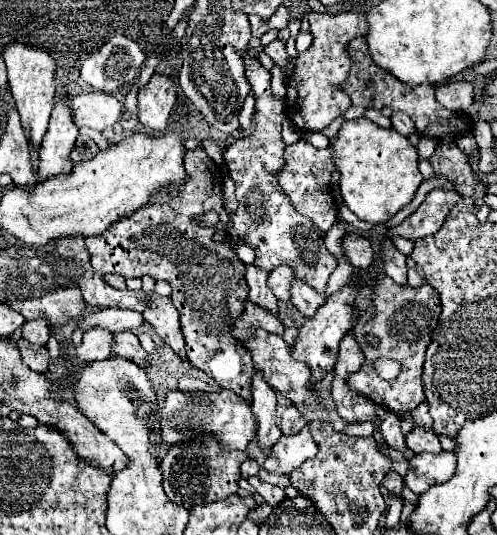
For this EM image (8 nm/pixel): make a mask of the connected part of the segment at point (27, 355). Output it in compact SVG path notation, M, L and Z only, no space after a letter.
M26 339L18 341L18 349L22 353L22 361L36 373L46 373L48 371L48 363L50 363L50 355L48 349L42 345L30 345Z

